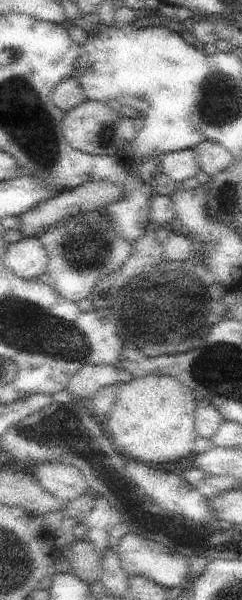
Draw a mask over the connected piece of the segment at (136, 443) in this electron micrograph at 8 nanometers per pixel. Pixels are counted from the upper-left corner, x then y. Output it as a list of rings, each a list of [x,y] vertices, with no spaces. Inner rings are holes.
[[[150,374],[139,378],[132,378],[119,386],[119,396],[108,417],[111,437],[121,453],[130,459],[140,460],[145,464],[168,463],[180,461],[184,457],[192,458],[194,441],[198,437],[195,426],[195,409],[197,399],[191,387],[182,383],[177,377]]]

